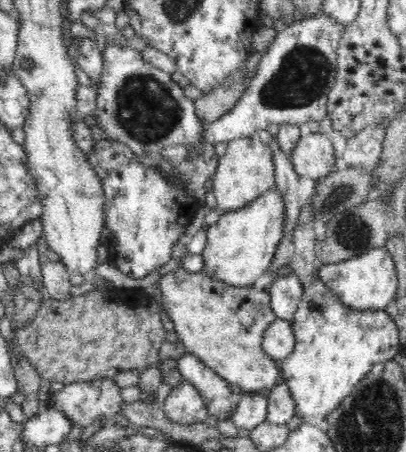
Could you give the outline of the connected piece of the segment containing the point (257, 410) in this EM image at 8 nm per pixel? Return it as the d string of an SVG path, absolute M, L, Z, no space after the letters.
M248 393L240 397L236 410L232 412L230 420L237 428L254 430L258 424L266 421L268 414L268 399L263 393Z

